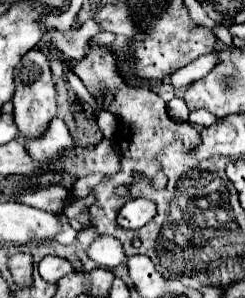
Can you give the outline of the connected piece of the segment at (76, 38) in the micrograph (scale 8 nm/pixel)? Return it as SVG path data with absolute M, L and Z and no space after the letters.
M87 20L81 28L71 28L67 32L61 32L57 28L51 28L47 30L47 34L51 36L53 40L53 46L63 50L65 56L69 58L83 58L85 52L87 52L87 46L89 46L89 40L93 38L93 34L99 34L99 24L95 20Z

